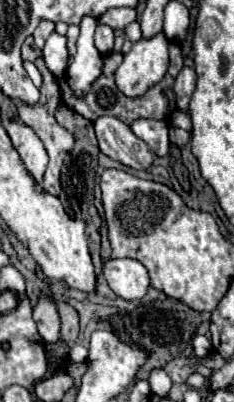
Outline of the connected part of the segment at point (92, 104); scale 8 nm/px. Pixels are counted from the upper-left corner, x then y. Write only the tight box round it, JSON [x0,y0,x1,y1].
[59,42,183,124]

